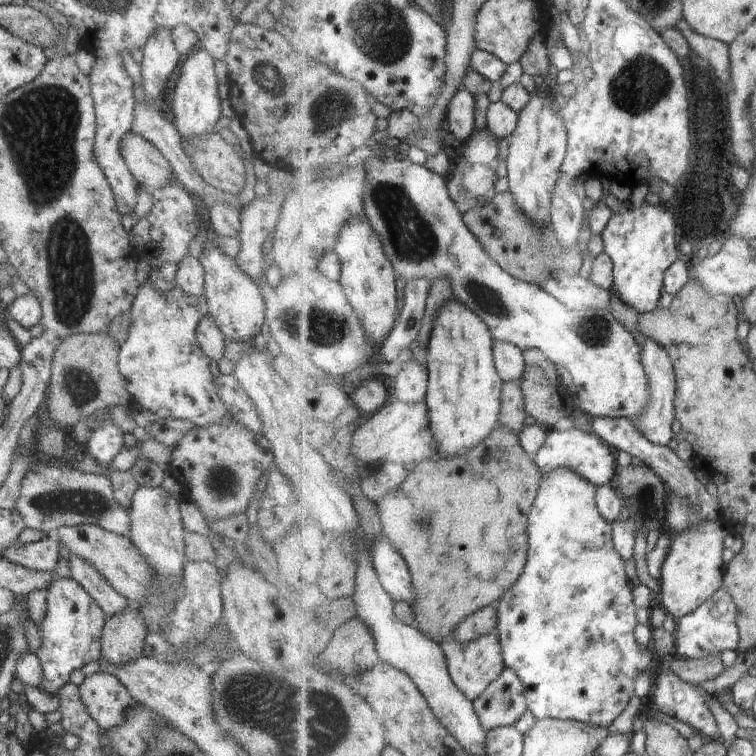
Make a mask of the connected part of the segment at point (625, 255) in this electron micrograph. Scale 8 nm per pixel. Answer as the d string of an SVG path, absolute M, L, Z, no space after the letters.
M629 200L624 212L612 217L603 238L605 251L615 264L615 288L632 307L641 313L656 310L664 296L667 272L680 258L680 242L676 239L678 224L666 206L647 202L634 206Z

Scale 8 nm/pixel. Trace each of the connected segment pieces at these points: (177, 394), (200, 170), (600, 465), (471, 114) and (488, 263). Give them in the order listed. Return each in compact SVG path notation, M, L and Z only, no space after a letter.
M150 281L139 286L136 298L129 308L132 314L132 324L128 328L128 338L119 348L117 366L123 377L128 396L132 398L130 408L136 410L151 410L160 417L186 420L199 426L208 424L230 424L232 414L222 404L216 394L214 379L210 373L210 359L200 348L196 338L196 329L200 318L208 315L206 298L186 294L178 285L168 292L158 292Z
M218 131L192 138L192 140L184 140L180 137L180 146L186 151L194 170L214 188L228 192L230 194L238 194L244 188L246 180L246 166L241 159L241 156L236 153L234 147L224 141Z
M577 428L570 432L551 430L546 444L536 456L535 461L542 468L543 472L552 472L558 468L574 470L585 480L590 480L598 488L604 485L615 484L619 472L618 456L616 449L596 432L587 433Z
M465 85L456 93L449 106L447 120L455 137L461 141L472 138L476 131L476 96Z
M385 151L369 158L366 164L368 164L367 219L372 222L374 230L382 236L388 258L392 258L398 275L408 282L428 278L433 283L448 278L452 282L456 296L468 308L476 311L476 314L480 314L480 318L484 318L495 339L512 342L522 350L538 348L558 366L566 366L577 387L581 408L590 419L628 417L638 426L638 418L652 398L650 379L643 363L645 345L641 344L636 334L614 316L611 308L570 310L545 288L528 284L516 278L514 274L510 274L509 270L504 270L504 267L490 256L490 252L484 248L480 238L474 236L474 232L470 230L462 210L456 206L456 202L450 196L448 179L436 174L434 170L416 164L404 156Z

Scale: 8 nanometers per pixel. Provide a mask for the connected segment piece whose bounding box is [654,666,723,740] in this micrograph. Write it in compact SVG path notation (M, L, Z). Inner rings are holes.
M665 666L659 673L654 697L654 707L657 710L663 712L666 716L675 717L676 720L683 721L692 726L704 740L723 738L721 728L718 727L718 722L716 722L716 714L712 712L712 708L708 704L708 700L713 696L708 694L705 688L686 682L674 671L669 670L668 666Z

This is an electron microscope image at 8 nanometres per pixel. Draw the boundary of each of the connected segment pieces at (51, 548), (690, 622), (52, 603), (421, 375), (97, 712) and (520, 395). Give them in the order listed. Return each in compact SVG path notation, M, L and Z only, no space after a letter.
M54 536L28 544L20 544L20 540L16 540L2 552L2 557L28 570L55 572L58 559L61 558L58 548L60 546Z
M722 587L719 593L716 593L694 613L677 620L675 633L677 635L676 652L682 657L706 660L712 656L720 656L726 650L738 652L742 638L738 621L738 606L734 596Z
M58 578L44 591L46 616L40 622L42 642L36 650L42 668L40 691L54 695L70 681L70 674L80 670L88 662L96 662L101 654L102 629L107 619L102 608L90 598L90 594L72 578Z
M412 359L403 363L402 370L397 375L396 395L402 402L418 404L427 400L430 386L430 374L426 367Z
M102 670L86 676L79 692L86 712L102 732L122 726L126 712L136 708L136 700L120 680Z
M522 381L505 382L500 420L506 428L518 435L524 432L532 420L528 414Z

